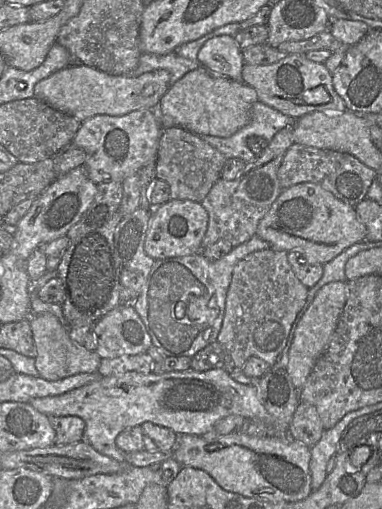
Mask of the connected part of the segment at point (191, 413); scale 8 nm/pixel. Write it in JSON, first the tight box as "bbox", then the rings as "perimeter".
{"bbox":[29,368,274,463],"perimeter":[[[219,368],[203,372],[189,369],[162,374],[126,372],[102,377],[61,395],[34,398],[29,404],[48,417],[80,417],[85,421],[84,440],[100,454],[122,463],[127,463],[127,453],[117,447],[117,436],[145,422],[169,428],[177,435],[202,436],[214,430],[220,419],[239,415],[260,419],[267,425],[268,435],[274,435],[274,418],[263,406],[258,388],[236,382],[229,373]]]}

